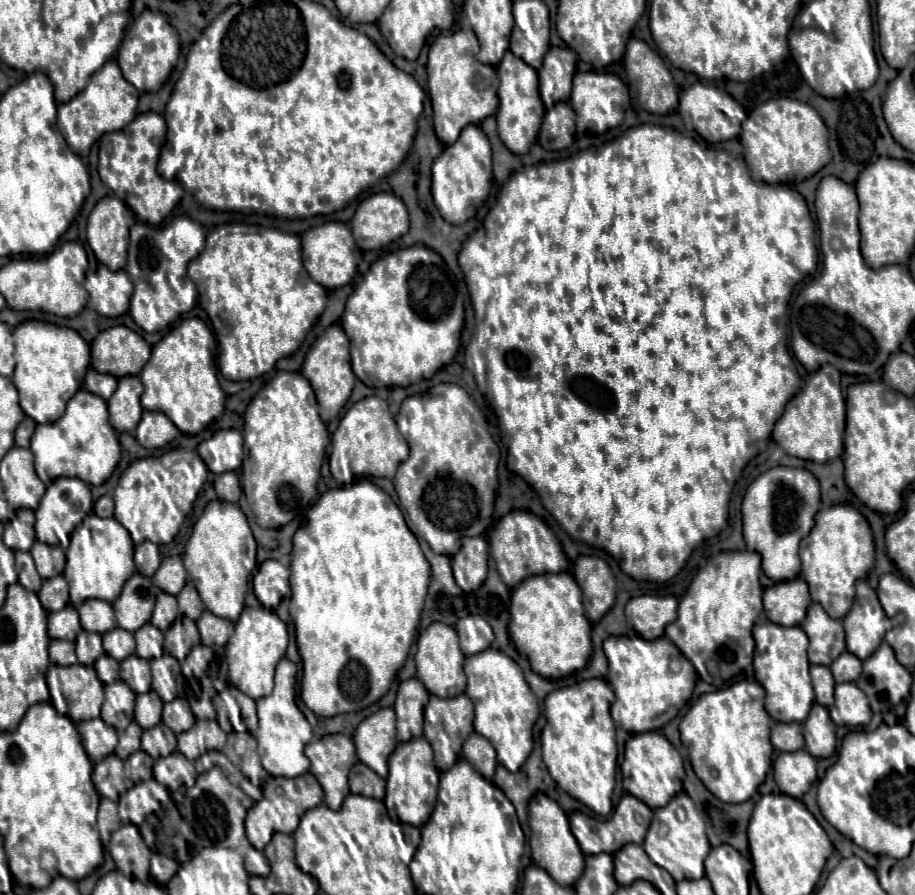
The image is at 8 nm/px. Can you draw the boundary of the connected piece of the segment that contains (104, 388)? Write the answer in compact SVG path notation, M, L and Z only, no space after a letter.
M91 368L85 376L85 390L103 400L111 398L111 394L115 392L115 386L117 386L117 378L111 374L99 374L97 370Z

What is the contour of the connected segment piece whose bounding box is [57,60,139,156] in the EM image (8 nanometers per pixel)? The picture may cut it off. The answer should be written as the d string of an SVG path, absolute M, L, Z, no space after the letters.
M109 60L107 64L103 64L101 70L97 70L91 76L91 80L89 80L89 84L83 92L79 92L73 100L69 100L65 104L59 104L59 108L57 108L57 128L65 136L69 148L75 154L87 156L91 146L107 130L121 130L123 126L127 126L127 122L131 122L135 118L137 102L139 102L139 92L135 90L135 86L131 86L123 78L119 64L115 60Z

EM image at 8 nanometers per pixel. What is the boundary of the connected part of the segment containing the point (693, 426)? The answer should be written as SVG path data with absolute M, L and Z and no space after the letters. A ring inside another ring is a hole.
M639 124L639 126L629 128L625 136L620 136L614 139L613 142L609 142L609 144L603 144L603 146L597 146L597 148L595 146L587 148L587 150L583 150L583 152L579 152L575 156L565 158L565 160L543 162L543 164L527 166L527 168L523 168L519 172L513 172L509 182L503 186L497 204L485 216L481 228L471 238L467 238L467 242L463 244L461 254L459 254L459 266L461 266L463 274L465 274L465 282L469 290L476 321L475 337L472 338L466 348L465 365L472 371L477 386L486 398L488 405L495 408L493 410L498 418L500 434L508 447L507 468L511 472L519 474L523 480L527 480L535 488L535 492L539 494L545 508L553 514L555 520L559 520L559 524L565 528L565 532L573 540L579 540L579 542L585 542L589 546L595 546L595 548L601 548L601 550L609 552L617 560L619 568L627 576L631 576L633 580L651 580L651 582L671 580L673 576L677 576L681 572L681 568L685 566L691 552L703 540L717 536L727 526L727 518L729 518L727 504L729 504L729 496L731 496L731 490L733 490L737 478L741 476L747 462L767 448L773 424L777 422L779 414L783 414L783 406L789 402L789 398L793 398L793 394L799 390L801 380L799 380L795 362L793 362L793 358L789 356L789 350L787 350L785 312L787 312L787 302L789 302L793 286L801 282L806 276L815 274L821 263L815 237L816 224L813 222L811 214L809 214L807 202L793 186L787 184L765 184L763 186L763 184L759 184L759 182L755 182L751 178L743 158L735 158L725 150L715 150L701 146L697 140L687 138L687 136L683 136L683 134L670 127ZM709 268L711 268L711 290L699 290L699 278L703 278L703 274Z

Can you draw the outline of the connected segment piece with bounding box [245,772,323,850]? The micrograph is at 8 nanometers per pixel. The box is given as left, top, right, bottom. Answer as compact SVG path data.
M311 772L293 779L269 777L265 786L263 786L263 800L255 802L255 806L247 812L247 818L245 818L245 828L247 828L249 842L257 850L263 850L271 842L273 832L293 834L293 830L296 830L299 825L301 816L307 810L319 806L321 802L323 802L323 788L319 786L317 778Z

